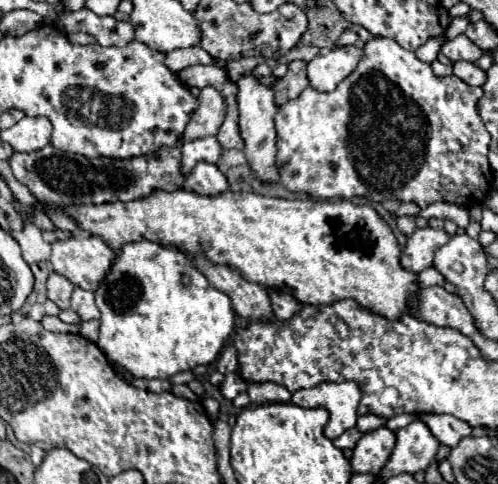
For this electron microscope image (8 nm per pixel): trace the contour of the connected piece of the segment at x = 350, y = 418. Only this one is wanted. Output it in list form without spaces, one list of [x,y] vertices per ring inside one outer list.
[[[323,382],[315,388],[297,390],[291,402],[301,408],[325,408],[331,414],[325,426],[325,436],[329,440],[335,440],[357,424],[359,388],[355,382]]]

